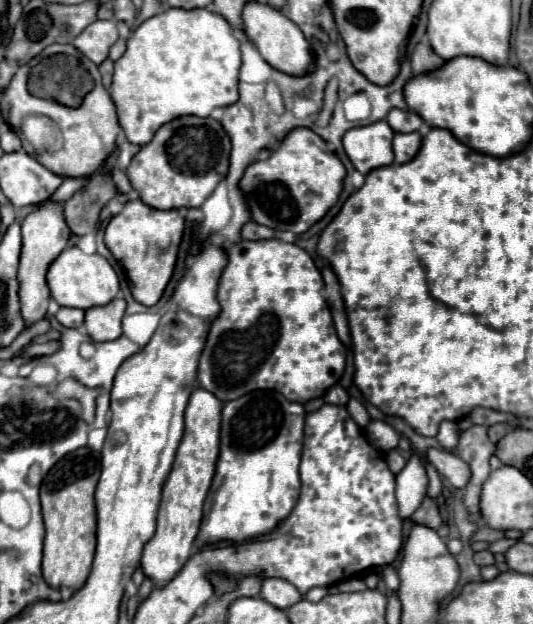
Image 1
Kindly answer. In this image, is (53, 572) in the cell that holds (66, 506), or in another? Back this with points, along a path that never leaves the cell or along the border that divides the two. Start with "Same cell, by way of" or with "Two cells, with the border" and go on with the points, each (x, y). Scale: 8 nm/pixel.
Same cell, by way of (58, 563)

